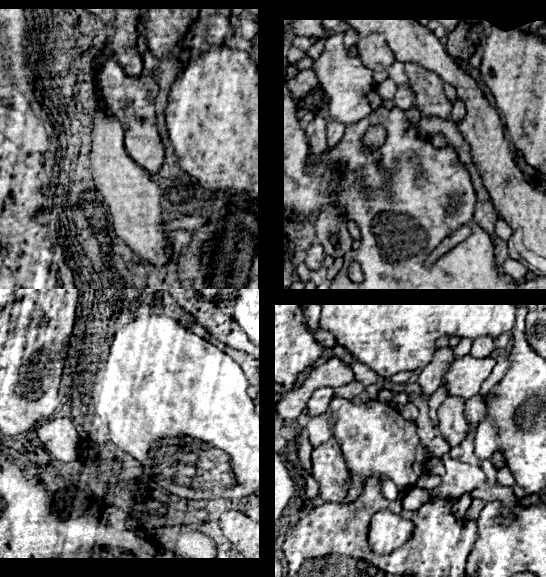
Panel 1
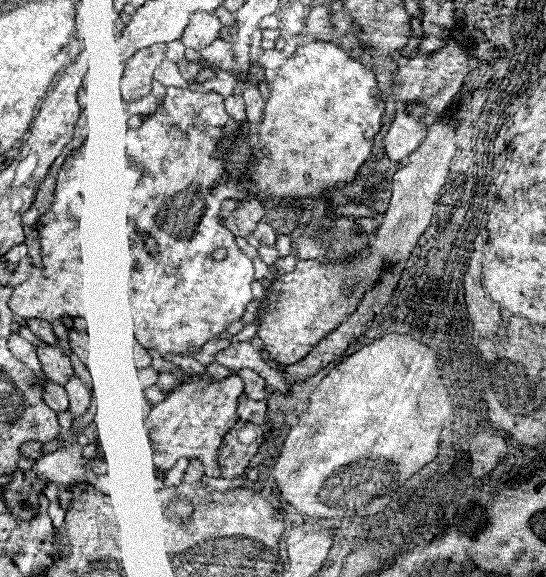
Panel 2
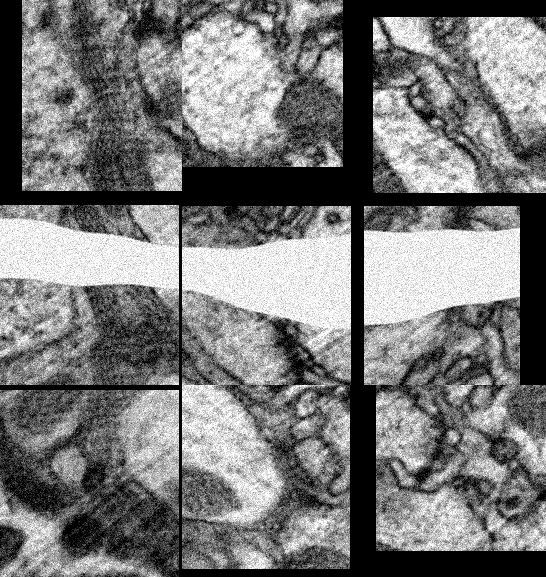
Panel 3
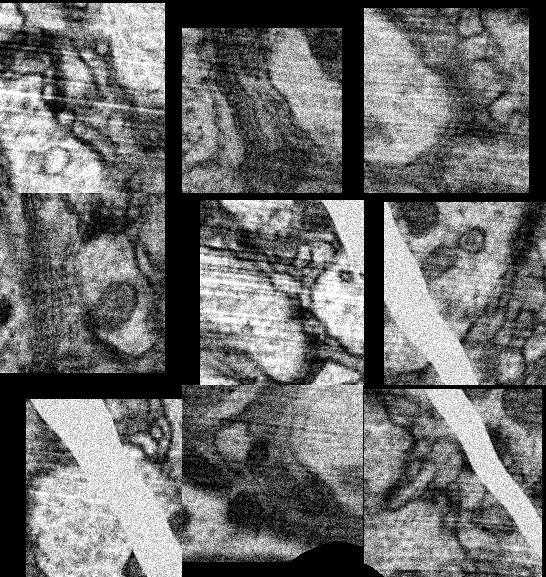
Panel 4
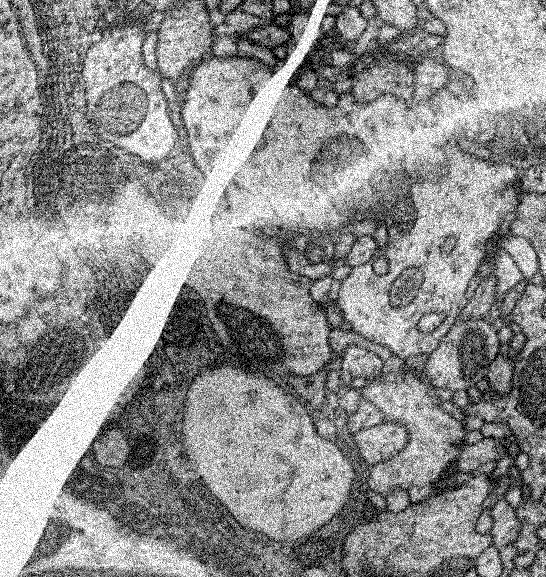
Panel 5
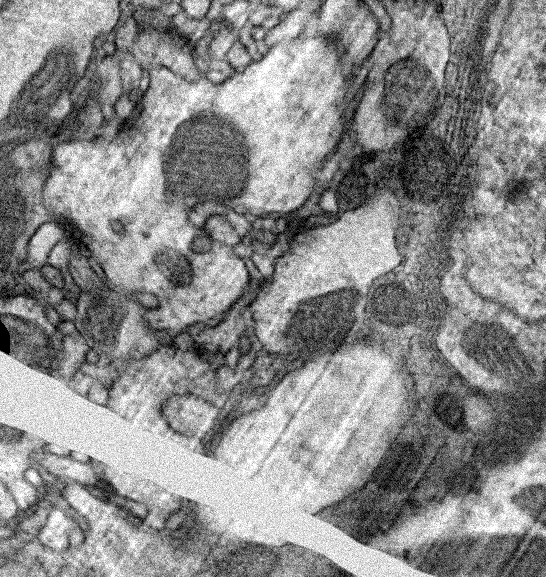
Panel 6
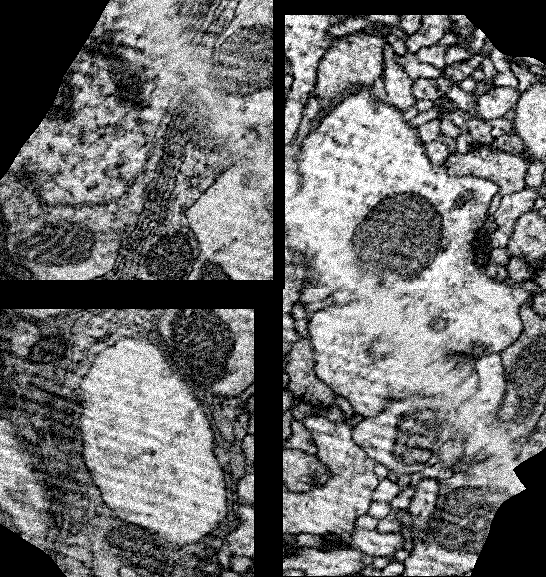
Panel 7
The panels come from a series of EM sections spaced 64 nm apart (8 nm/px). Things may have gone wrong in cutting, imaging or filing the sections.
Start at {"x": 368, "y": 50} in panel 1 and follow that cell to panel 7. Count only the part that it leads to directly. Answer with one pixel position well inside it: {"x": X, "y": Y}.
{"x": 493, "y": 105}

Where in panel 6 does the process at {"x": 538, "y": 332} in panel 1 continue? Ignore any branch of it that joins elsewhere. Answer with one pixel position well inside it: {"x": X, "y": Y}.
{"x": 14, "y": 209}

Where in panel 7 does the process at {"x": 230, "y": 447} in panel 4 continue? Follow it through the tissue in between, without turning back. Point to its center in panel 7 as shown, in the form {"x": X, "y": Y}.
{"x": 25, "y": 336}

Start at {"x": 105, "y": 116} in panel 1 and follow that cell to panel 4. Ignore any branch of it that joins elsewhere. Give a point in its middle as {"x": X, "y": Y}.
{"x": 235, "y": 303}

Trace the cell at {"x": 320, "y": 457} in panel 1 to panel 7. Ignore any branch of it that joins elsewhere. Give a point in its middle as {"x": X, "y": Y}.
{"x": 297, "y": 471}

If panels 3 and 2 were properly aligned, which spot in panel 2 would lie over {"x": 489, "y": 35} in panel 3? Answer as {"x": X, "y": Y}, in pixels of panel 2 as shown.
{"x": 54, "y": 23}

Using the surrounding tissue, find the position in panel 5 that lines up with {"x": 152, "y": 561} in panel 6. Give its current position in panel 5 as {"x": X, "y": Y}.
{"x": 404, "y": 545}

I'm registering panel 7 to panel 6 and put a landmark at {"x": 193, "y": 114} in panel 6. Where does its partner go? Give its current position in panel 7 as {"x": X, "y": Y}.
{"x": 435, "y": 202}

